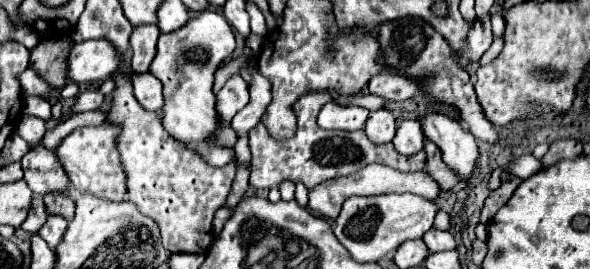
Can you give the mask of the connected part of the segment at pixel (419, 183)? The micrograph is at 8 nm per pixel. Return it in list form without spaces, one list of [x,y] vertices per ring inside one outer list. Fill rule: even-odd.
[[[369,164],[349,176],[343,176],[343,178],[333,178],[327,180],[327,182],[321,182],[317,188],[311,188],[309,190],[309,210],[325,216],[325,218],[331,218],[335,220],[337,218],[337,212],[341,210],[341,204],[351,198],[351,196],[377,196],[377,194],[403,194],[403,192],[411,192],[411,194],[417,194],[421,198],[427,198],[427,200],[435,200],[439,196],[439,188],[437,184],[433,184],[433,180],[429,180],[429,176],[425,176],[425,172],[397,172],[389,166],[383,166],[383,164]]]

